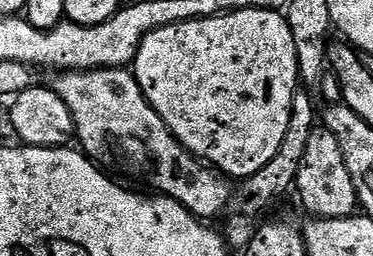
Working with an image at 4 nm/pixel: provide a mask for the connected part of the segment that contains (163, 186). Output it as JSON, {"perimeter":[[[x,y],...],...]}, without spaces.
{"perimeter":[[[101,67],[95,71],[64,71],[53,76],[52,86],[54,92],[68,107],[74,122],[74,135],[77,146],[89,158],[99,165],[106,163],[123,163],[130,171],[143,175],[151,183],[155,192],[174,199],[184,205],[194,214],[196,219],[214,221],[225,207],[232,203],[232,183],[227,176],[217,172],[213,167],[205,164],[200,159],[195,159],[192,152],[184,149],[180,141],[164,125],[164,121],[152,109],[152,105],[144,97],[140,85],[136,81],[133,70],[121,67]]]}

